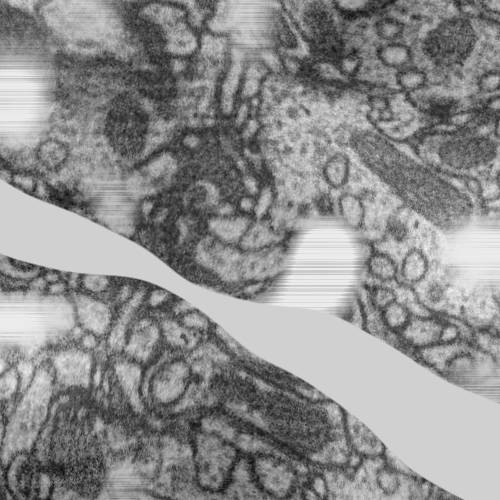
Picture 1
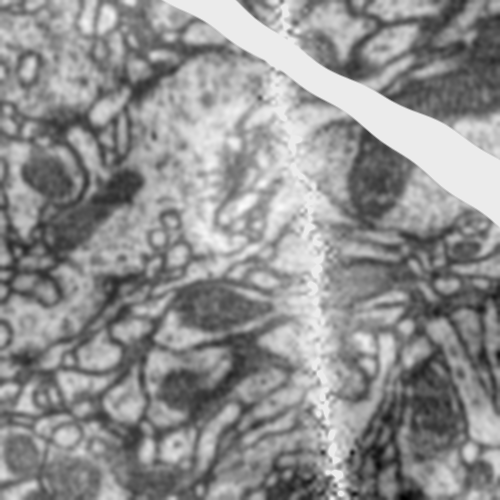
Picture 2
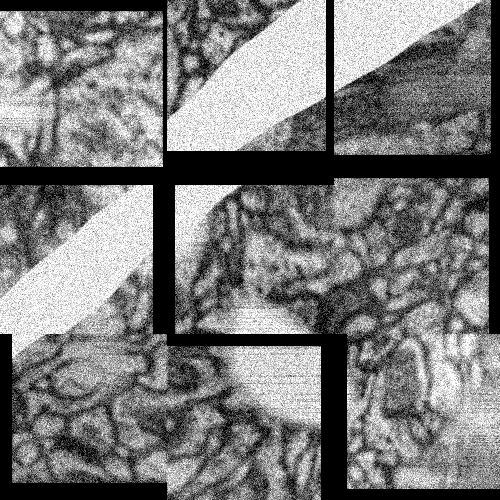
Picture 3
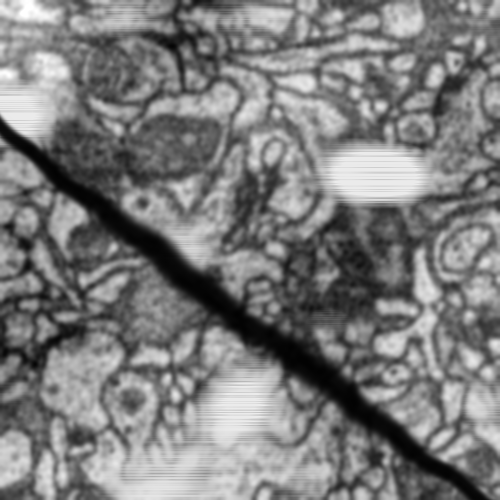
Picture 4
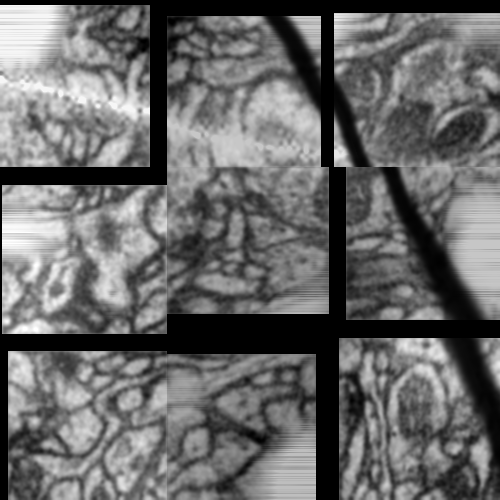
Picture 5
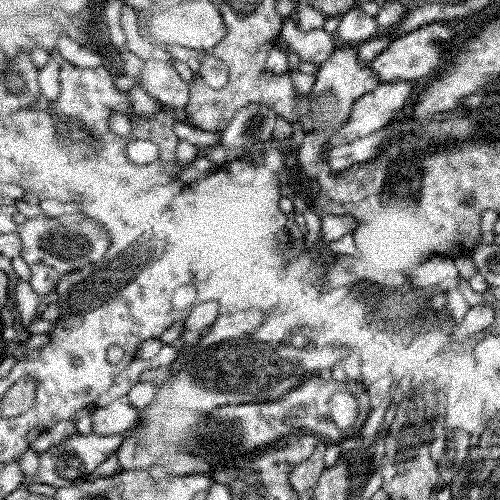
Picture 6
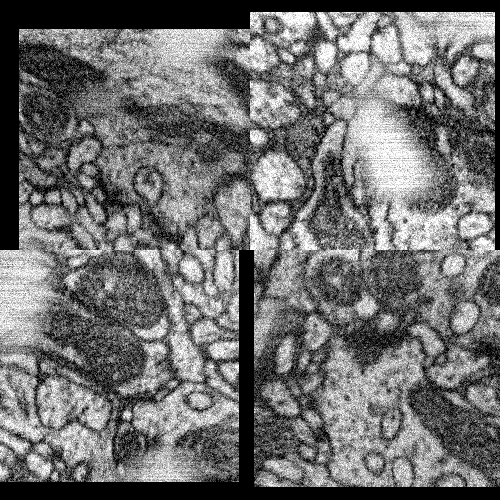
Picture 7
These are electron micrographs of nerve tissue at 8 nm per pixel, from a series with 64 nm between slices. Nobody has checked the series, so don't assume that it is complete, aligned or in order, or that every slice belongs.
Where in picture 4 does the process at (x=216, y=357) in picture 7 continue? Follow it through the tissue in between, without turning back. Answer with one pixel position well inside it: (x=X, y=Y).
(x=412, y=420)

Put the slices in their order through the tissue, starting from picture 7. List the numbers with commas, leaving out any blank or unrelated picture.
7, 1, 6, 2, 3, 5, 4

